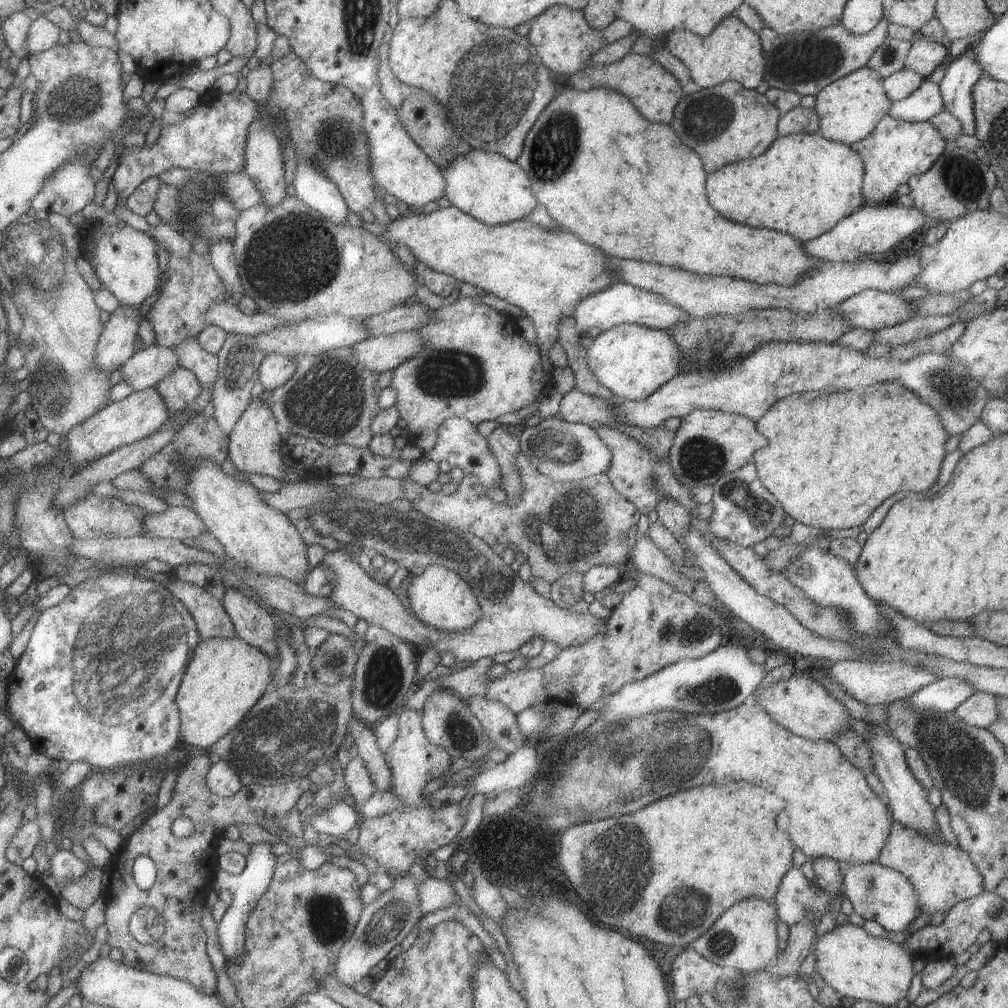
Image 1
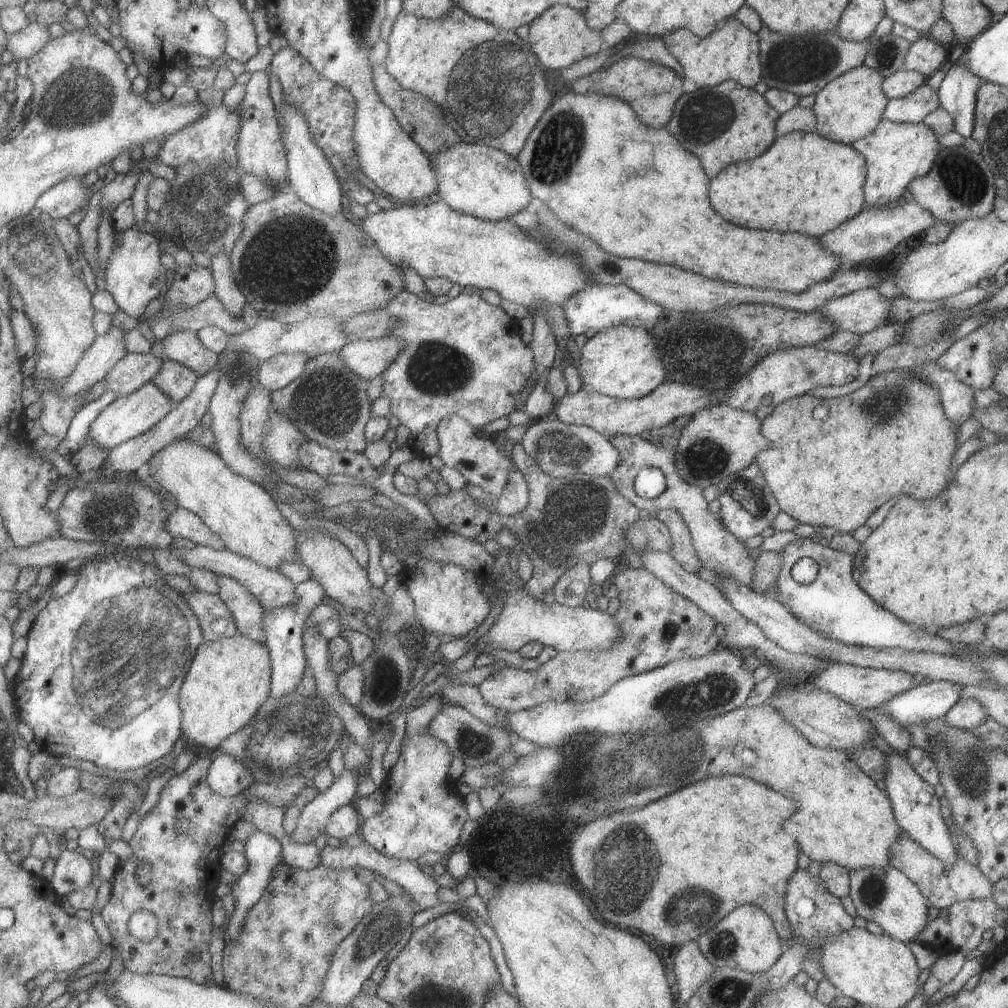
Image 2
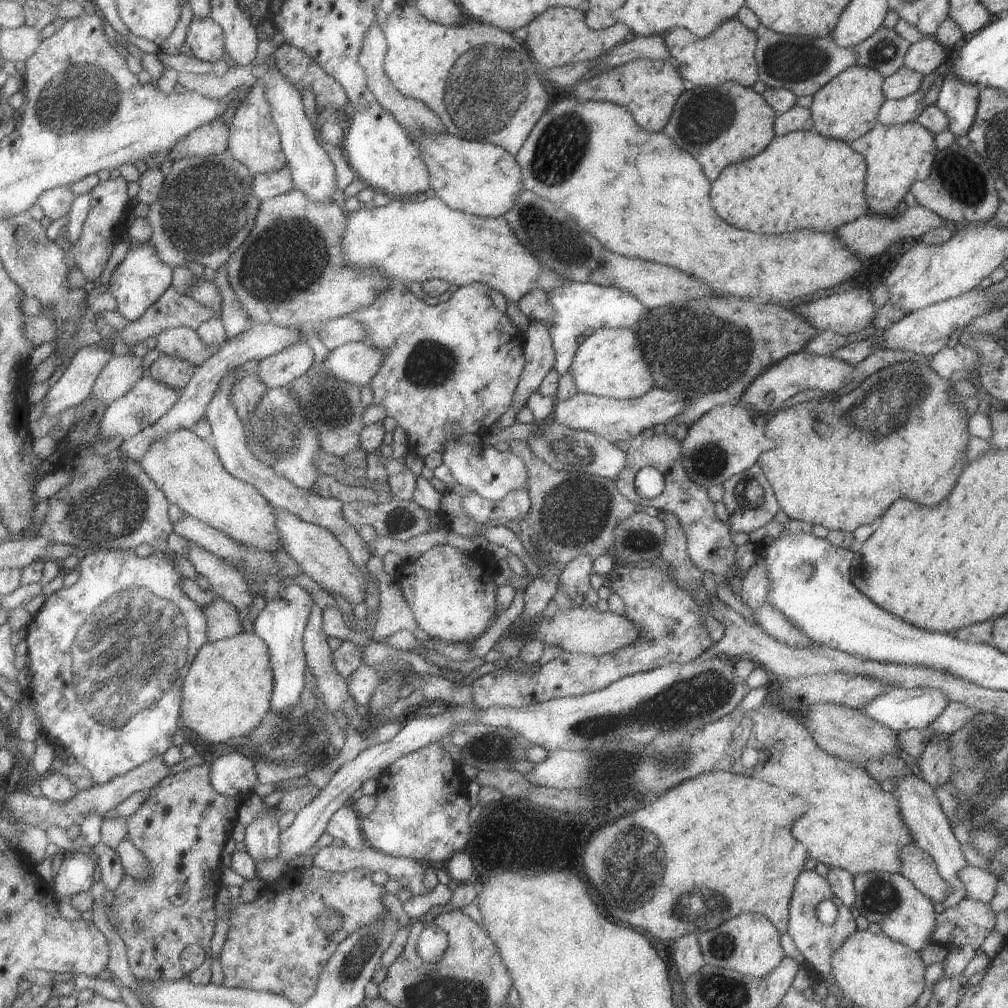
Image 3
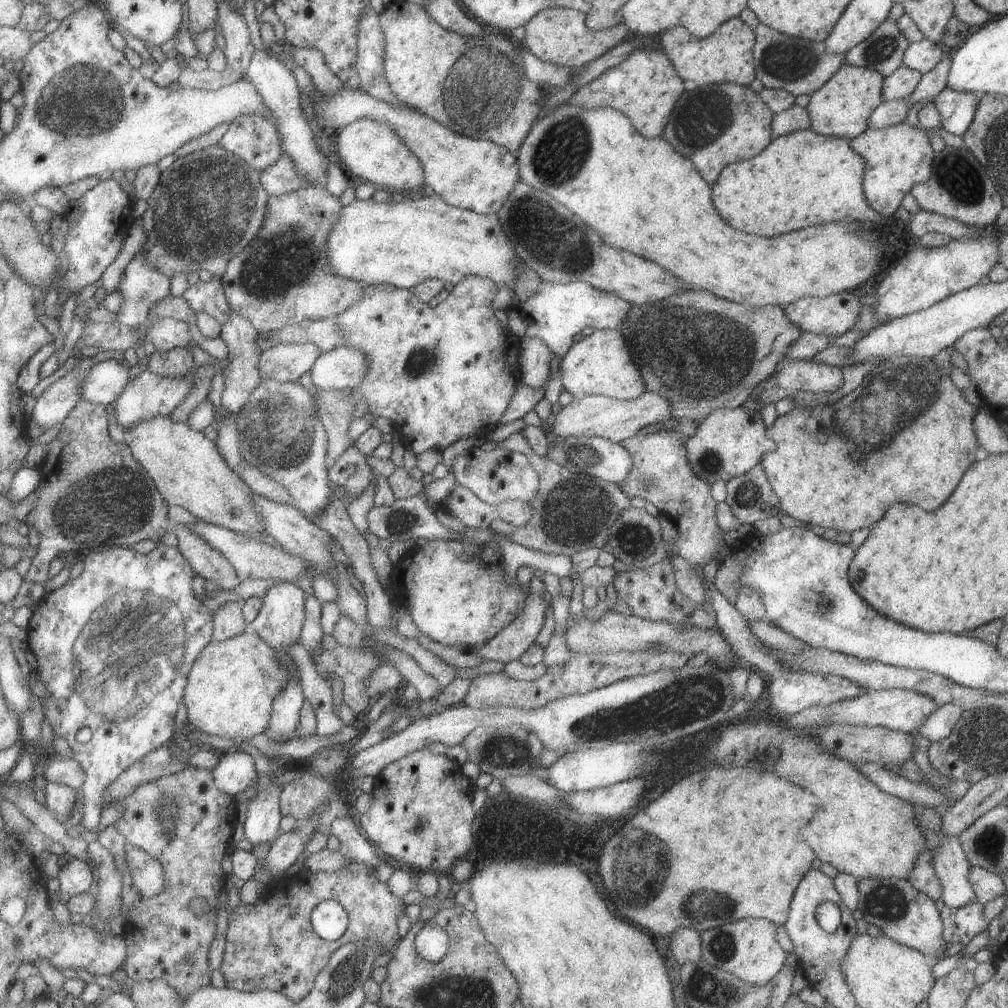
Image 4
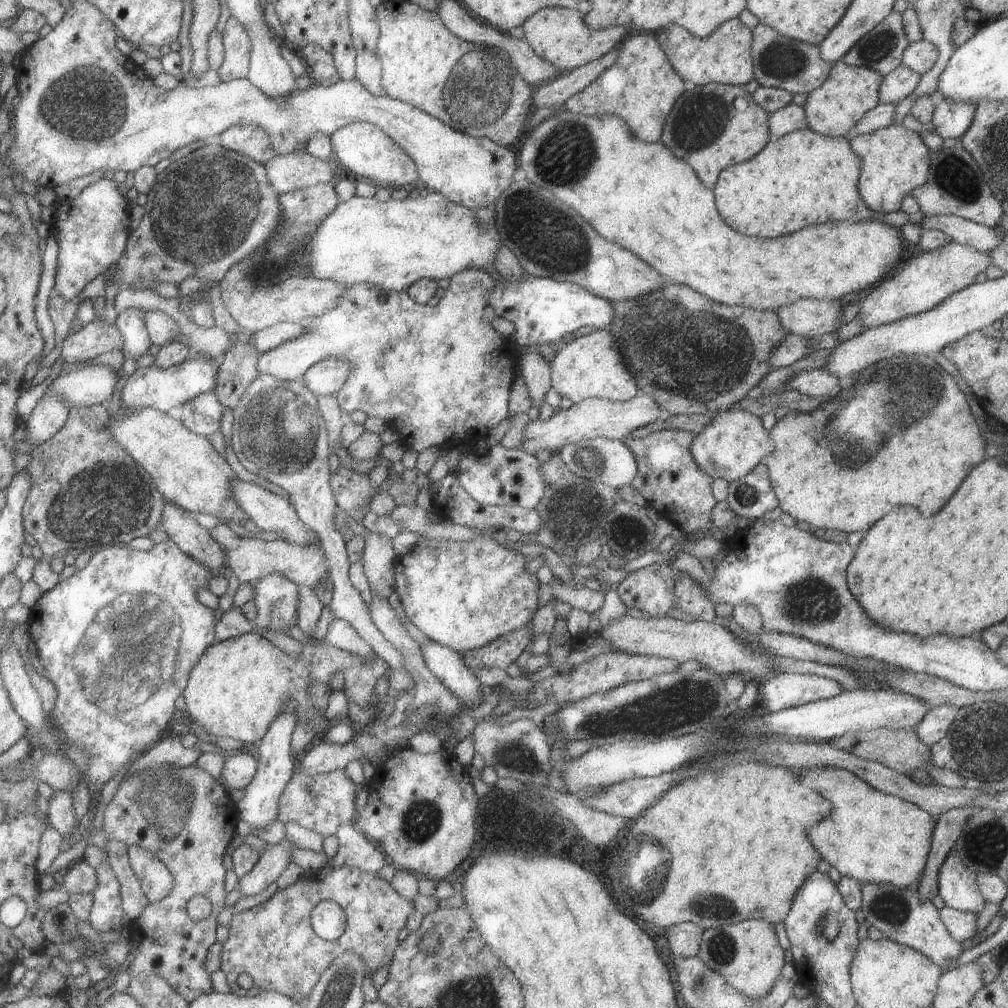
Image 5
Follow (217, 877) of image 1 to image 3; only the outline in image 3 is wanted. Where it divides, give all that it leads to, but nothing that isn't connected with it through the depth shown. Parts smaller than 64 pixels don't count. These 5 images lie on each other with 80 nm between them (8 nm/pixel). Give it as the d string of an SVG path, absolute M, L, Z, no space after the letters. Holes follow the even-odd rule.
M271 814L268 816L258 816L251 824L245 826L243 844L245 852L257 862L266 860L268 862L275 861L279 854L279 835L280 831L277 827L277 818Z

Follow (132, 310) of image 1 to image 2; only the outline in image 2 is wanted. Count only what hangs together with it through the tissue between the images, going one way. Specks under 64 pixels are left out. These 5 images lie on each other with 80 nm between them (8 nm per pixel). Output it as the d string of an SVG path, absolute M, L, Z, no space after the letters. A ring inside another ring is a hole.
M111 325L105 334L97 335L73 372L57 388L58 395L67 398L82 393L104 378L113 365L128 353L123 341L124 334L123 330Z

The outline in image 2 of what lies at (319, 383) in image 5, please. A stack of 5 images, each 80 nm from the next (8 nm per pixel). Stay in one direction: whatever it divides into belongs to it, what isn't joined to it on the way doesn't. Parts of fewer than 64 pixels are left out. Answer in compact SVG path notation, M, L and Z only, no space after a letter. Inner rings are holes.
M385 335L378 339L349 341L339 352L340 359L349 371L370 381L391 364L403 347L401 339L396 339L395 335Z

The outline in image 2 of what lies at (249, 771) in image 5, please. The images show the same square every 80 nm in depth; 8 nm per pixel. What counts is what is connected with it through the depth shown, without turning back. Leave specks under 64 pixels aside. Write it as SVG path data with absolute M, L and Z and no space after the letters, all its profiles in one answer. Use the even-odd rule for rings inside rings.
M218 755L210 762L206 776L209 788L224 797L239 794L254 782L255 776L238 760L229 755Z

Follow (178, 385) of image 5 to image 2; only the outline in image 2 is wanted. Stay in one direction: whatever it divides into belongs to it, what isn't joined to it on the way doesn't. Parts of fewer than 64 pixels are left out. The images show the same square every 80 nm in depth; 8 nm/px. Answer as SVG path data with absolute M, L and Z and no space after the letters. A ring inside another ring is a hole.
M152 382L144 384L132 393L121 395L111 401L91 422L86 432L87 443L93 442L96 450L103 448L112 449L114 446L133 439L149 428L156 425L172 409L173 402L169 397L161 392Z

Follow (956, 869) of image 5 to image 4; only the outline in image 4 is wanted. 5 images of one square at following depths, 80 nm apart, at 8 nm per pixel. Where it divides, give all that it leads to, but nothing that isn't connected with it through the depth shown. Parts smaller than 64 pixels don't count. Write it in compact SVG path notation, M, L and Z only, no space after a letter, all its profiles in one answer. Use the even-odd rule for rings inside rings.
M915 803L912 804L912 808L914 809L914 820L925 839L927 852L929 852L929 858L932 861L932 868L942 886L941 902L943 902L945 907L957 908L964 904L977 901L967 878L968 868L971 864L969 864L969 860L961 848L958 837L942 831L941 811L933 807L927 808Z

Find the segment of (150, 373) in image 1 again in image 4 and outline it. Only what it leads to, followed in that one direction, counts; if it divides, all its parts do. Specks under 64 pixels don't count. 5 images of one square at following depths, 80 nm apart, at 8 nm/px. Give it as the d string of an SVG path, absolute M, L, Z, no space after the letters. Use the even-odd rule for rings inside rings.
M103 356L88 372L80 386L81 399L102 405L111 404L123 392L129 375L127 363L119 356Z

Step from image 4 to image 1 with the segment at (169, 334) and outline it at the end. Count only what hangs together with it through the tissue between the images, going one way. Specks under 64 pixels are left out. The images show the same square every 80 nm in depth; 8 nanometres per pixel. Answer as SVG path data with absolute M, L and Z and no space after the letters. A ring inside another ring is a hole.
M197 339L179 343L174 349L181 368L191 371L202 389L214 387L218 375L218 358L205 352Z

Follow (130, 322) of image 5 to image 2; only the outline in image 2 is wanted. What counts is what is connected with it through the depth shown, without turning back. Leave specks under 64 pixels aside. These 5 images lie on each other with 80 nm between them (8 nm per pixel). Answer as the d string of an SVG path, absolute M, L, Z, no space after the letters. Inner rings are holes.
M135 226L122 231L113 231L111 253L102 274L105 288L113 297L118 309L131 318L137 319L141 314L145 314L147 302L157 297L161 288L165 286L166 270L159 262L160 251L156 236L140 232Z

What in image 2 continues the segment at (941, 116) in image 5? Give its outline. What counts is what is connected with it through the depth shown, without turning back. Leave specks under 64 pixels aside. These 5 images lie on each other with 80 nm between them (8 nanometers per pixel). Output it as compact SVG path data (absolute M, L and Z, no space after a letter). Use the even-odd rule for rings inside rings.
M959 60L945 72L936 90L939 107L951 116L954 131L963 138L973 130L976 90L980 83L980 78L971 74Z

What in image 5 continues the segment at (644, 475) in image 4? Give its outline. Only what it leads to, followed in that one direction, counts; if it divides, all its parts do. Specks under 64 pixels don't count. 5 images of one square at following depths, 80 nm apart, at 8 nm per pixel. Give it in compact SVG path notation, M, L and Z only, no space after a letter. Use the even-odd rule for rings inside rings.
M671 429L655 431L643 438L625 437L622 440L636 462L636 475L628 485L637 490L649 506L654 506L659 516L678 528L682 542L697 542L708 534L712 526L710 512L716 503L710 489L712 478L698 469L689 452L693 437L687 431Z

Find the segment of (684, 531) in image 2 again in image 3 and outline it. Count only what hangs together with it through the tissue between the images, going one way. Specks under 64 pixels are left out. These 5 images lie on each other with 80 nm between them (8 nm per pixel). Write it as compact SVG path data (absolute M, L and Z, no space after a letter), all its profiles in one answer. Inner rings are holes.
M658 511L656 515L664 524L665 540L660 556L674 572L675 582L681 583L683 590L694 589L701 581L703 571L697 568L689 558L686 549L686 536L677 517L667 511Z

